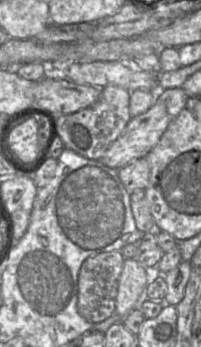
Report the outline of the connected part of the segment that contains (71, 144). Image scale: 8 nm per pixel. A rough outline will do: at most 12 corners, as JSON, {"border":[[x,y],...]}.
{"border":[[103,87],[98,101],[55,114],[55,137],[99,159],[131,119],[130,92]]}

